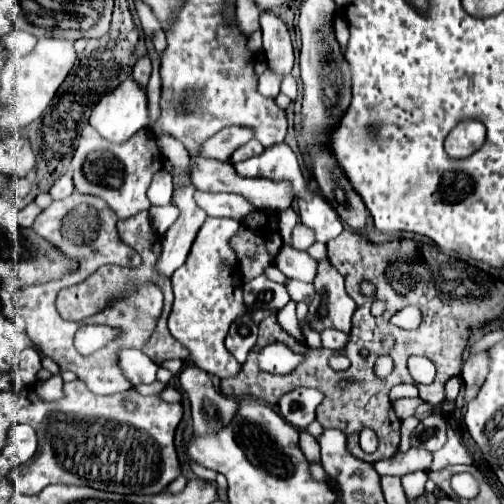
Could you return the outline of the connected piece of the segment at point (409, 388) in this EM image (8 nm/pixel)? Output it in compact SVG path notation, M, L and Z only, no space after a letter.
M404 383L394 386L389 393L389 398L393 403L400 398L417 397L418 395L419 391L416 384Z

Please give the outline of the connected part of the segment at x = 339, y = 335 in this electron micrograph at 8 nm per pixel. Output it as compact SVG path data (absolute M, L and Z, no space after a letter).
M325 329L321 333L321 339L323 339L323 347L331 349L331 351L341 351L343 345L347 345L347 333L343 331L337 331L337 329Z

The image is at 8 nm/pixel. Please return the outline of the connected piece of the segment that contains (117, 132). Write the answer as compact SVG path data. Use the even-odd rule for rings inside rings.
M127 77L123 83L119 83L113 91L101 97L101 101L93 107L89 123L109 141L121 143L129 139L133 133L149 125L149 105L147 105L147 91L141 85L135 85L133 77Z

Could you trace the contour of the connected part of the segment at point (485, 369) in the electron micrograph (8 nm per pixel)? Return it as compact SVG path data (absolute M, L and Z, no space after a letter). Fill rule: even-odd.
M479 351L479 353L473 353L467 357L465 365L463 365L463 371L461 371L461 377L465 381L465 399L471 401L477 391L481 389L485 377L489 373L489 361L487 361L487 351Z

